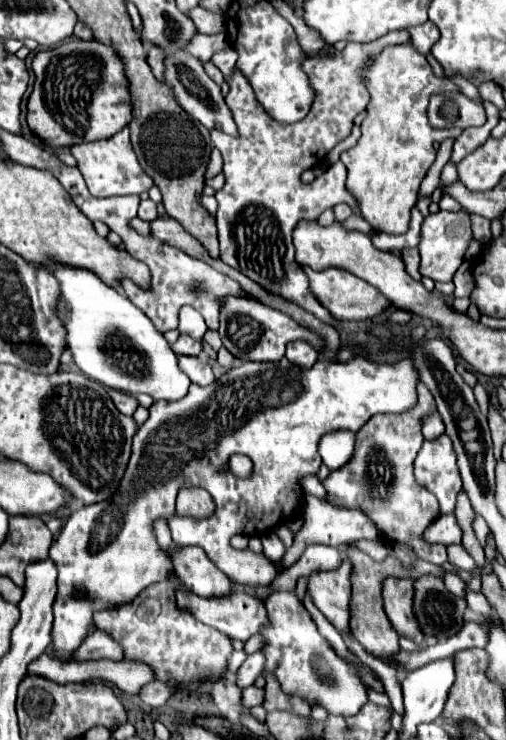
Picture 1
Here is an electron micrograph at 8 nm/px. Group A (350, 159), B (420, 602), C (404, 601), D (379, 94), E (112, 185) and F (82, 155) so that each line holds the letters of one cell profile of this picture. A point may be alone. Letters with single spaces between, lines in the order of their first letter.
A D
B
C
E F

